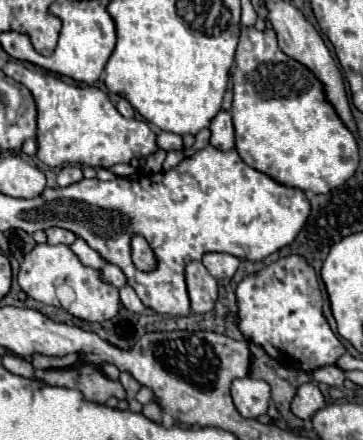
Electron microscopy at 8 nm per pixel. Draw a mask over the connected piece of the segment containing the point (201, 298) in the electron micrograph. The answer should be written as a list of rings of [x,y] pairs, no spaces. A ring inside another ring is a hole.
[[[190,261],[184,269],[184,279],[190,295],[192,313],[208,313],[218,297],[216,279],[206,271],[200,261]]]

